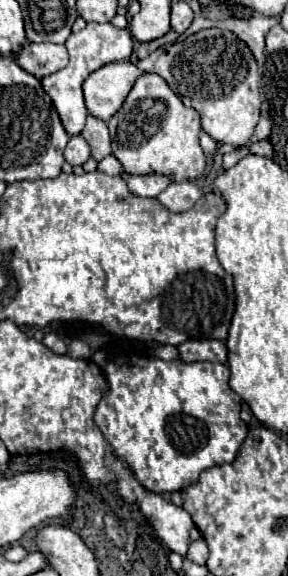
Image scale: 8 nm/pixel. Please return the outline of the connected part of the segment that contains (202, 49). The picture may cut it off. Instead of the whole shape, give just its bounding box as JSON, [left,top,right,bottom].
[155,27,261,147]

